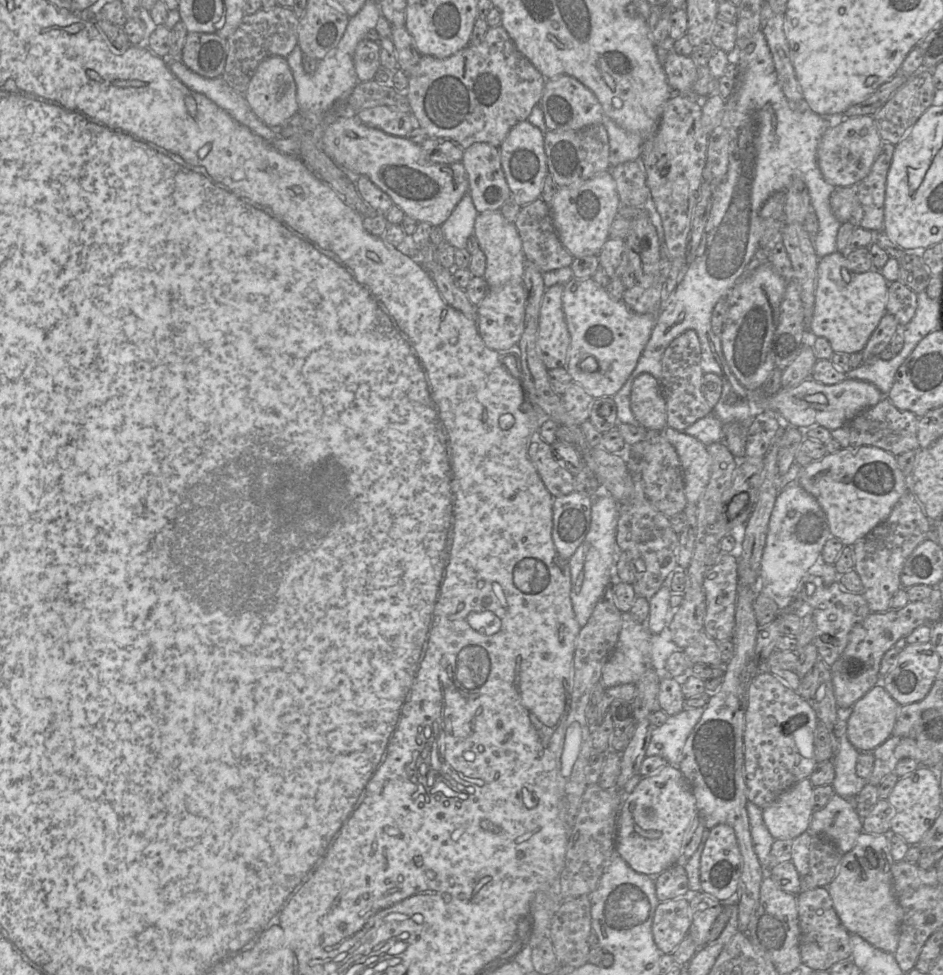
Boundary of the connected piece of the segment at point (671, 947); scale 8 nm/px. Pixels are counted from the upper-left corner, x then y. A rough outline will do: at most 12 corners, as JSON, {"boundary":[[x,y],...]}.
{"boundary":[[689,896],[660,902],[656,946],[671,954],[689,934]]}

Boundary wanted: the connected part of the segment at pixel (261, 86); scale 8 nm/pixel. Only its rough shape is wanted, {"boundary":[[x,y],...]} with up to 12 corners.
{"boundary":[[269,56],[244,97],[256,117],[280,128],[299,112],[286,58]]}

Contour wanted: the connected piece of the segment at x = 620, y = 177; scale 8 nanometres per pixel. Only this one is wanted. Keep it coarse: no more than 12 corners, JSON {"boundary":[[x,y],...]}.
{"boundary":[[641,158],[611,167],[622,203],[652,198]]}

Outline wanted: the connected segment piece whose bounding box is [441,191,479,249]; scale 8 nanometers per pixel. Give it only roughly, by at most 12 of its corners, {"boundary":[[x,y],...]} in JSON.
{"boundary":[[468,191],[441,225],[446,241],[466,248],[478,213]]}

